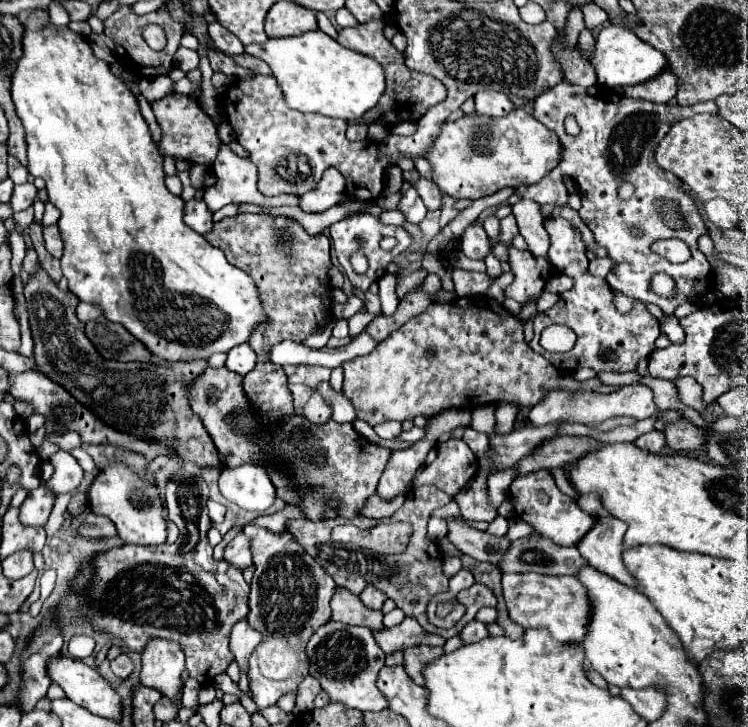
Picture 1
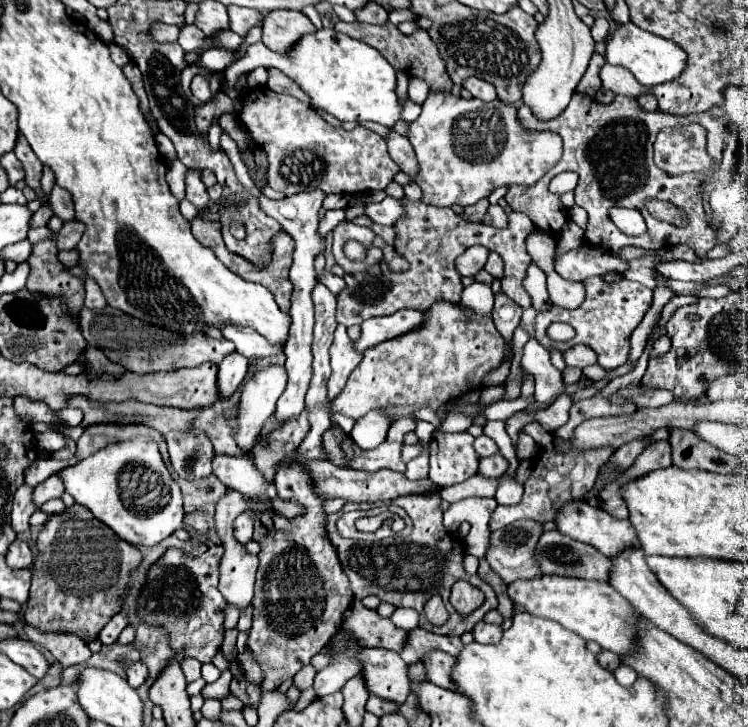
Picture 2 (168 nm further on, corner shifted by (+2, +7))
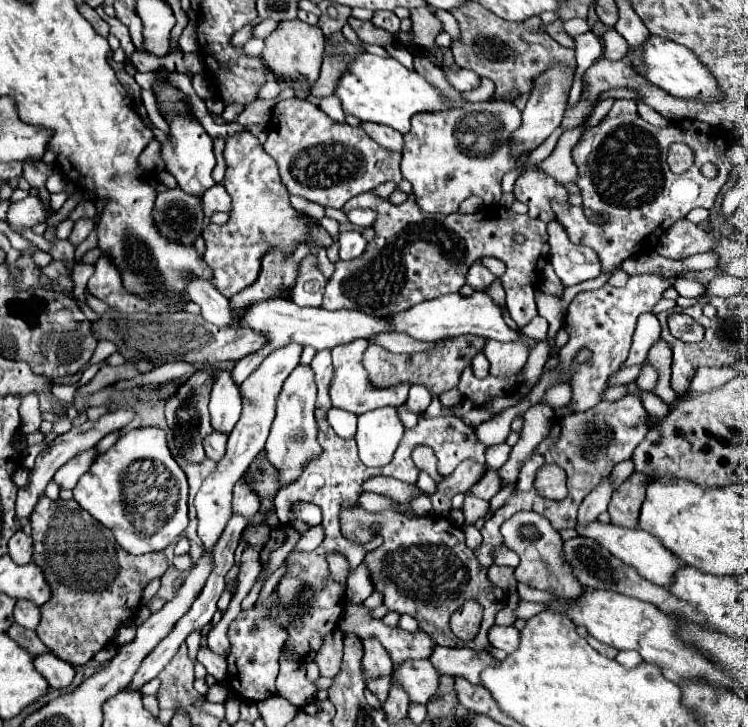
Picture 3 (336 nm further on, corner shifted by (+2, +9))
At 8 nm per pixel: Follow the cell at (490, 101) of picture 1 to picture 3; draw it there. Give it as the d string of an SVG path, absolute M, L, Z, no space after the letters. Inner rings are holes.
M454 69L452 73L446 73L446 79L460 93L480 87L480 77L474 71L468 71L468 69Z

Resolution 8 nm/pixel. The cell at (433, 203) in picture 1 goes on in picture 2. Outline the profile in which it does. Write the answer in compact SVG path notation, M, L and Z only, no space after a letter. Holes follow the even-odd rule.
M388 131L388 135L384 137L386 145L388 145L388 153L390 157L400 165L400 169L404 173L408 173L412 179L414 179L414 171L418 171L418 165L416 165L416 155L414 155L414 149L410 145L410 141L396 133L396 131Z

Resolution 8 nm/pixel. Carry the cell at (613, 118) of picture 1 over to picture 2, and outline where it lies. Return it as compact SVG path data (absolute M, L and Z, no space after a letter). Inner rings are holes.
M574 93L574 99L570 101L570 105L566 107L566 111L558 117L558 119L552 119L550 123L540 123L540 119L534 119L534 113L520 105L518 107L518 119L522 123L522 127L526 131L552 131L552 133L558 133L564 141L564 153L562 153L562 159L550 169L550 175L558 175L562 173L562 167L574 167L572 171L580 175L580 181L578 181L578 187L576 187L576 203L580 207L584 207L588 211L588 225L586 225L586 231L584 231L584 237L594 243L596 247L612 253L612 255L618 255L618 251L622 247L640 247L640 249L662 249L662 247L672 247L672 245L678 245L678 243L684 243L692 249L700 249L700 251L694 251L696 255L704 255L706 251L710 251L714 245L716 245L716 231L706 225L706 215L704 215L704 209L702 209L702 183L704 179L708 177L708 173L684 173L684 175L668 175L664 173L662 169L658 169L654 165L654 141L656 141L656 135L660 129L664 127L684 127L684 125L692 125L692 123L698 123L706 129L708 133L708 155L714 159L714 163L722 161L722 151L726 147L726 125L728 125L728 119L722 111L722 107L712 107L710 111L704 111L704 115L684 115L684 117L678 117L678 115L662 115L660 111L652 111L652 113L646 113L642 111L642 107L636 103L636 99L630 99L630 97L622 97L618 95L614 99L614 103L610 105L600 105L596 101L590 101L588 97L584 95L578 95ZM648 199L660 199L660 201L668 201L672 205L676 205L684 219L688 219L688 227L676 227L672 223L664 223L664 221L658 221L656 217L650 215L650 211L646 209L646 201ZM612 207L628 207L628 209L638 209L642 213L642 217L646 219L646 233L644 235L638 235L638 237L630 237L630 235L624 235L610 219L610 209Z

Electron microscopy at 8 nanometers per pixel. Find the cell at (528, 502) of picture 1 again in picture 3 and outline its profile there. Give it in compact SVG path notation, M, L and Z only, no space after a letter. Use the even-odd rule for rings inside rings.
M596 519L590 525L576 525L576 531L582 537L590 537L590 539L598 541L614 557L618 557L626 565L634 567L638 571L638 575L642 575L644 579L648 579L650 583L656 583L656 585L668 585L670 579L674 577L676 569L684 565L666 547L662 547L660 541L654 535L650 535L644 529L638 529L638 527L626 529L626 527L620 527L620 525L614 525L614 523L602 523L602 521Z

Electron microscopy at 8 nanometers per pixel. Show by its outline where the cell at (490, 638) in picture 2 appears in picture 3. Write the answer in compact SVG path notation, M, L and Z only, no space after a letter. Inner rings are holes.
M492 625L488 631L488 641L490 645L512 653L518 647L520 641L520 631L516 627L502 627L502 625Z

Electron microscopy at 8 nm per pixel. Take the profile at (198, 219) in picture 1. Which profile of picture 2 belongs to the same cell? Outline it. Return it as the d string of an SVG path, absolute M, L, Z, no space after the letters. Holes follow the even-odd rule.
M188 169L186 173L186 199L196 205L200 211L206 209L210 197L206 193L206 185L202 183L202 169Z

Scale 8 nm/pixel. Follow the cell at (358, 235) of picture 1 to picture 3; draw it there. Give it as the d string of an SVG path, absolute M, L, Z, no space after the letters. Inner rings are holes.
M342 231L340 233L340 259L350 261L360 257L366 251L366 239L360 231Z

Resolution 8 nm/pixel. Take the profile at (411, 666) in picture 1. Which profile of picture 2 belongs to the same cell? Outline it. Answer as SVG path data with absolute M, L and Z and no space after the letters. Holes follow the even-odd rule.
M430 651L430 655L426 655L426 659L424 659L428 679L438 687L458 691L458 687L452 679L452 667L456 665L454 661L456 659L452 655L446 655L444 651Z

